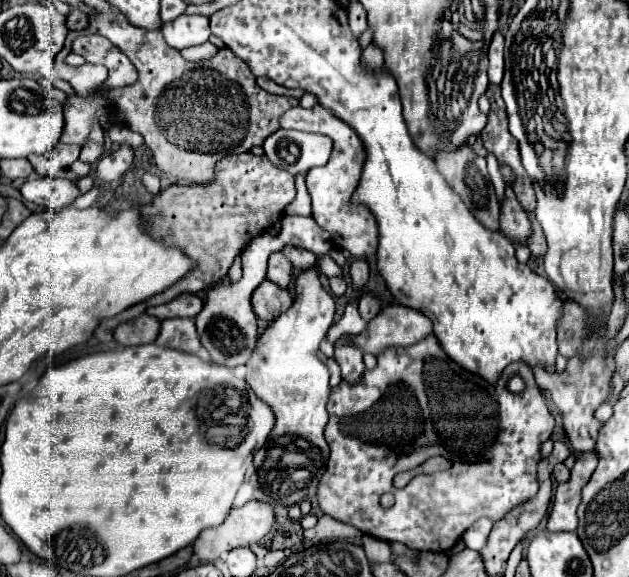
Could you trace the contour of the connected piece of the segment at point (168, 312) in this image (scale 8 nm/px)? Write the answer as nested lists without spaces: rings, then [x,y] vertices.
[[[179,294],[167,304],[153,306],[147,310],[147,314],[165,320],[165,318],[177,318],[177,316],[189,316],[195,318],[203,308],[203,300],[197,294]]]

